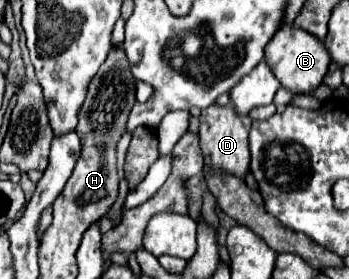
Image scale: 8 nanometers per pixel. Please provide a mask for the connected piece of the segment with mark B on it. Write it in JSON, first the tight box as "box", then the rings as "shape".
{"box":[266,24,332,94],"shape":[[[284,24],[276,36],[272,38],[272,42],[266,46],[266,62],[272,68],[272,72],[278,76],[280,84],[290,90],[292,94],[302,94],[302,92],[314,92],[320,84],[322,78],[326,76],[328,64],[332,62],[332,58],[328,56],[328,50],[324,48],[324,44],[320,40],[316,40],[316,36],[304,32],[302,28],[296,28],[294,24]]]}

